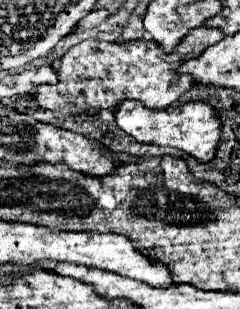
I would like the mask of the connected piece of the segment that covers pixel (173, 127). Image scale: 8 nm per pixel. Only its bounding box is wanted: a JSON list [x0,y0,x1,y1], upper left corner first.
[114,101,220,163]

